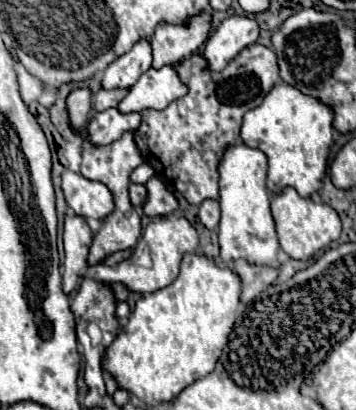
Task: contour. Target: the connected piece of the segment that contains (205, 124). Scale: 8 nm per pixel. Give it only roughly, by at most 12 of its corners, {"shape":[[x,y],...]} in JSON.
{"shape":[[247,45],[223,71],[175,65],[187,95],[141,111],[143,161],[191,205],[219,199],[219,157],[279,79]]}

